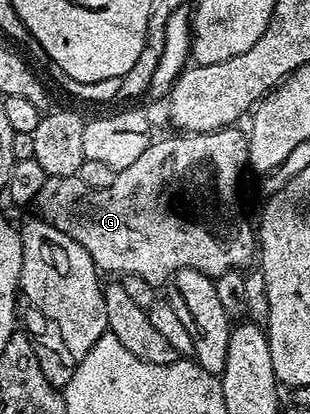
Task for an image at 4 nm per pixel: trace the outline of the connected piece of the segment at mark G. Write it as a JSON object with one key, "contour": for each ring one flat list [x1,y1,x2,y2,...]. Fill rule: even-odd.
{"contour":[[235,126,225,127,222,131,207,131,201,135,191,133,173,134,173,139,160,139,149,143,146,153,142,153,142,157,138,157,138,161,134,161,134,165,126,165,126,169,116,172,114,177,114,185,106,189,98,189,97,191,89,190,80,178,76,175,72,176,54,176,46,181,46,185,42,185,42,193,38,193,35,206,40,207,39,214,47,223,53,223,59,231,66,233,66,237,70,237,74,241,78,241,78,245,82,245,82,249,86,249,86,253,90,253,90,257,96,262,97,268,101,272,120,271,121,276,137,275,145,278,146,281,153,285,164,285,171,280,176,272,182,269,196,269,203,275,213,277,221,277,227,271,236,271,239,267,247,268,248,262,254,259,254,239,247,235,240,228,240,223,236,220,236,202,240,199,240,178,243,177,244,171,249,170,248,166,248,137,243,130,237,129]]}

